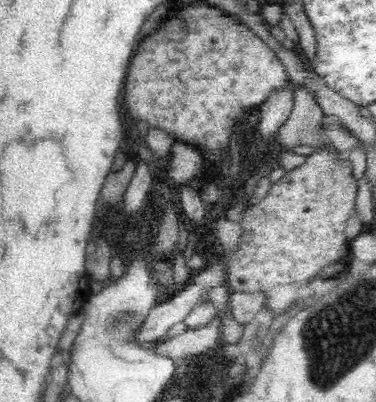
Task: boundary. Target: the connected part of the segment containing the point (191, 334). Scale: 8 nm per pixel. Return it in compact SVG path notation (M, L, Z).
M218 315L205 326L193 330L187 329L183 334L166 342L158 343L152 351L173 362L197 358L218 345L221 339L221 329L222 321Z

